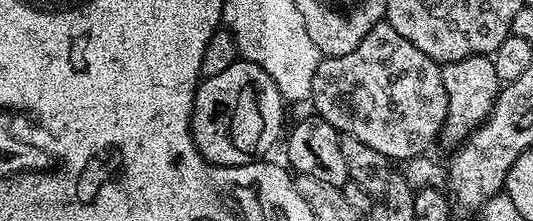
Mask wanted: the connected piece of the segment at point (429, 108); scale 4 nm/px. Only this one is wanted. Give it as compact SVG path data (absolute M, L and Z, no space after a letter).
M382 20L375 24L375 28L371 28L371 32L367 32L367 36L363 36L363 40L359 40L359 44L354 50L347 52L347 56L322 57L321 63L317 66L317 71L315 72L311 105L317 109L314 110L316 117L327 120L327 124L334 126L338 134L355 136L355 140L363 140L363 144L369 145L370 148L375 148L375 152L383 152L383 156L387 156L391 160L397 160L397 158L408 160L422 157L428 151L425 149L428 148L429 144L432 141L436 141L447 114L447 88L443 84L441 66L438 62L431 56L419 52L419 48L415 48L415 44L411 44L411 40L403 40L403 36L399 36L399 32L395 32L395 28L391 28L388 21Z

